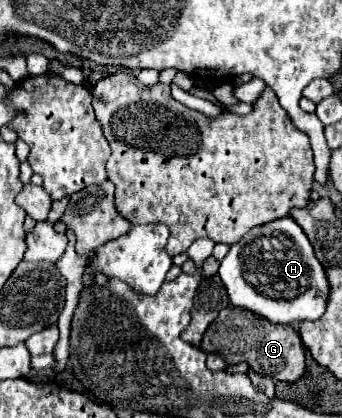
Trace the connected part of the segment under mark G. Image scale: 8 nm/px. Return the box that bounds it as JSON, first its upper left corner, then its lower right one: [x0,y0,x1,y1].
[201,306,305,382]

